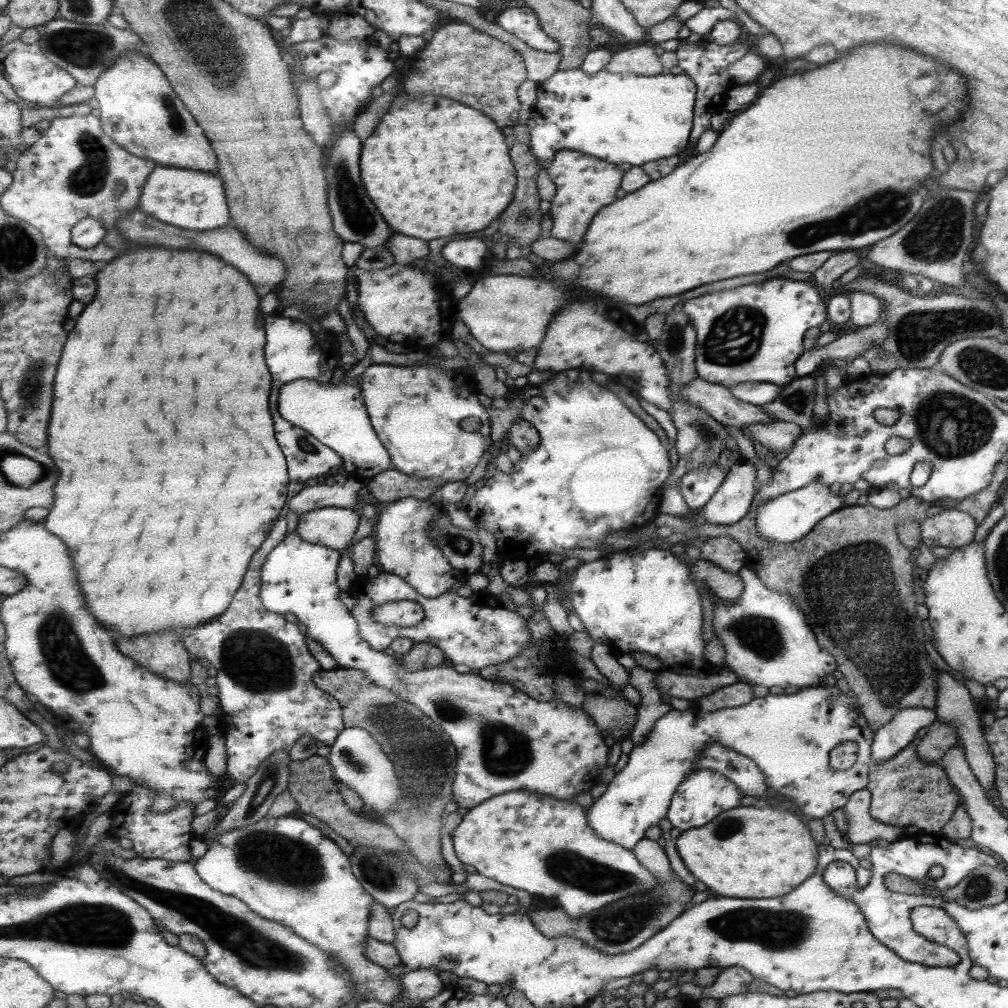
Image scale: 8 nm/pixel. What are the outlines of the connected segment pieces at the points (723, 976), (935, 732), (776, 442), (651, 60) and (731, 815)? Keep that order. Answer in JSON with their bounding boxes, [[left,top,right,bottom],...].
[[704,967,752,998],[916,721,960,763],[740,421,802,453],[607,45,668,76],[677,806,819,896]]

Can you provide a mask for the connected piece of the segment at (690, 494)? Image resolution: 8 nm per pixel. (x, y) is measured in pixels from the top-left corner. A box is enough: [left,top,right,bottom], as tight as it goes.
[680,464,729,508]

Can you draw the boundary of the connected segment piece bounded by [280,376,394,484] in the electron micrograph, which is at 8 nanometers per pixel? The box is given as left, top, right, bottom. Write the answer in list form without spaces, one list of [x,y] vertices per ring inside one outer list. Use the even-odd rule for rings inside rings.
[[[348,377],[342,382],[322,383],[320,381],[298,379],[292,383],[286,383],[280,396],[280,412],[286,420],[290,420],[300,428],[306,428],[308,432],[314,432],[324,444],[330,444],[330,448],[340,452],[344,458],[346,470],[361,481],[368,483],[382,472],[394,468],[392,456],[388,448],[378,434],[373,418],[368,412],[368,406],[362,387],[361,377]]]

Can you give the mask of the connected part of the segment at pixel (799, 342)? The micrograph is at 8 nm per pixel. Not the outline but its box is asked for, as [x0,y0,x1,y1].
[684,280,827,388]

